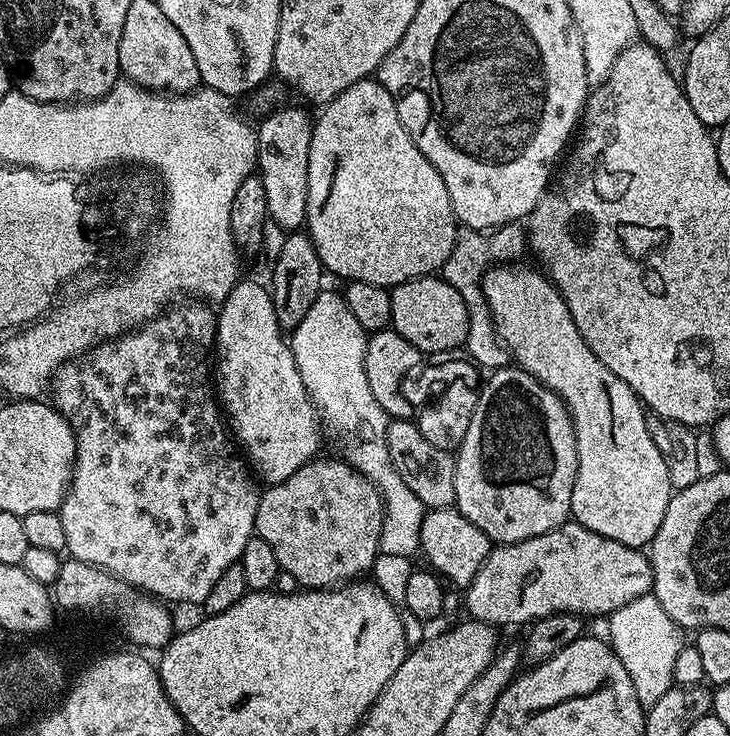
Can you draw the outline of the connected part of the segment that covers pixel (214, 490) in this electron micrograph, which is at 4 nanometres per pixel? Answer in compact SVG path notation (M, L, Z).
M177 303L155 320L149 320L147 324L115 339L105 340L61 364L50 381L50 396L52 392L50 400L56 411L65 416L72 425L76 435L76 462L72 465L68 493L58 509L66 533L67 555L71 559L92 564L95 568L105 568L113 576L131 584L133 588L151 594L161 601L171 602L173 605L176 603L200 606L203 605L206 594L210 594L214 582L218 582L223 572L230 570L230 566L239 561L242 550L246 550L246 542L250 542L255 533L260 492L258 487L256 488L257 481L249 465L242 459L237 445L230 439L229 429L222 419L222 409L214 391L213 381L210 379L210 349L216 342L217 313L213 309L211 312L208 309L211 307L207 303L192 303L196 304Z

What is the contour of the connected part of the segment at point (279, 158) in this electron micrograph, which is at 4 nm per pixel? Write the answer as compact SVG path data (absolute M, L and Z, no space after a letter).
M298 108L273 109L257 127L257 169L266 193L269 219L283 230L301 229L307 221L309 152L313 121Z

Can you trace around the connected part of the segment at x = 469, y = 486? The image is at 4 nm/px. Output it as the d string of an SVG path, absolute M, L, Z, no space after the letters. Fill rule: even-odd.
M519 366L498 368L489 376L492 377L480 388L478 406L474 406L474 414L470 418L470 430L466 430L466 436L462 438L462 442L454 452L456 457L456 473L454 474L456 503L454 507L467 520L474 522L474 526L478 526L478 530L482 530L482 534L486 534L489 540L497 545L513 544L514 542L522 542L526 538L534 538L538 534L546 534L569 519L572 511L570 498L576 477L576 431L572 425L572 416L568 413L568 407L561 400L559 394L552 392L542 382L538 382L538 378L534 378L525 368Z

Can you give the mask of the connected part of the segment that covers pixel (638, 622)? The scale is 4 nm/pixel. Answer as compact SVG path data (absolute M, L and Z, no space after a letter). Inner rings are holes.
M651 594L634 598L634 602L626 602L626 606L614 610L611 616L607 617L606 624L606 639L618 654L622 666L626 666L626 674L630 674L630 682L634 682L634 694L638 694L638 702L645 710L652 708L654 702L658 702L658 698L666 694L666 690L674 687L674 661L678 659L678 650L686 647L685 633L680 625L674 622L674 618L670 618L666 610L662 610L662 602L658 602L658 598Z

